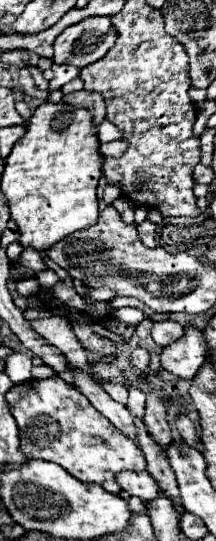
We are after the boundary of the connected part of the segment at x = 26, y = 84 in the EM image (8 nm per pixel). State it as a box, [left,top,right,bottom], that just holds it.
[19,67,49,101]

